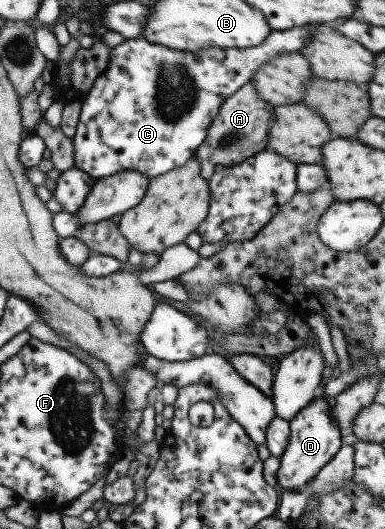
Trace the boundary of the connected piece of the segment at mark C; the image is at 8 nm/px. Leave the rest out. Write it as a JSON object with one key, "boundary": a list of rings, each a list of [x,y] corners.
{"boundary":[[[303,24],[301,28],[292,27],[283,31],[271,31],[267,38],[263,39],[261,44],[254,47],[240,48],[205,48],[203,50],[197,50],[197,52],[183,52],[183,50],[175,50],[175,48],[165,48],[165,46],[159,46],[159,44],[153,44],[145,38],[137,38],[127,40],[125,39],[121,44],[114,46],[109,51],[109,59],[107,59],[107,67],[103,73],[101,73],[95,81],[92,82],[89,92],[87,92],[82,99],[80,99],[80,111],[78,114],[78,121],[75,125],[75,133],[73,133],[72,145],[73,145],[73,164],[76,169],[81,169],[94,179],[100,179],[106,176],[112,176],[116,172],[131,169],[135,170],[141,175],[146,177],[156,177],[170,171],[173,168],[179,168],[183,166],[187,160],[191,159],[196,151],[196,148],[203,142],[206,135],[206,130],[213,120],[214,116],[219,110],[221,103],[230,95],[233,94],[239,87],[242,87],[247,83],[251,75],[255,74],[255,69],[261,65],[261,63],[267,63],[267,61],[273,59],[275,55],[283,54],[283,51],[299,52],[301,45],[305,43],[305,40],[311,38],[311,32],[314,28],[314,24]]]}

